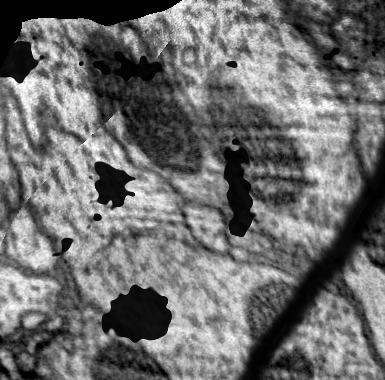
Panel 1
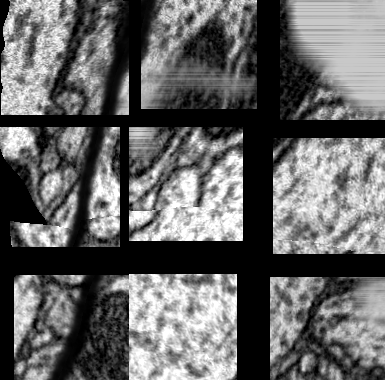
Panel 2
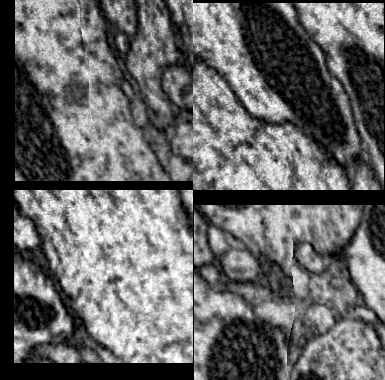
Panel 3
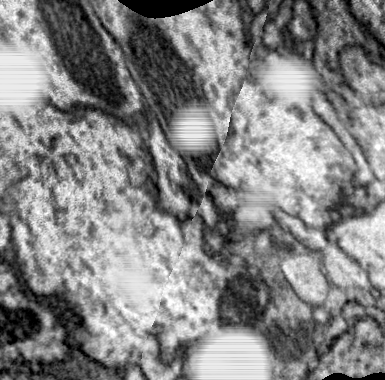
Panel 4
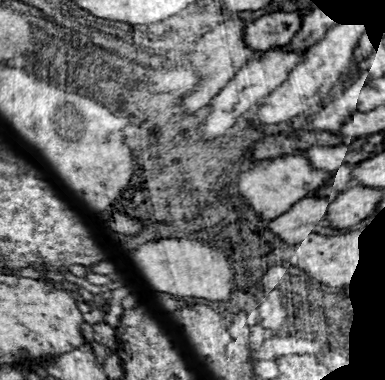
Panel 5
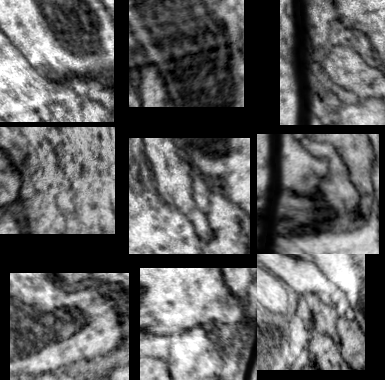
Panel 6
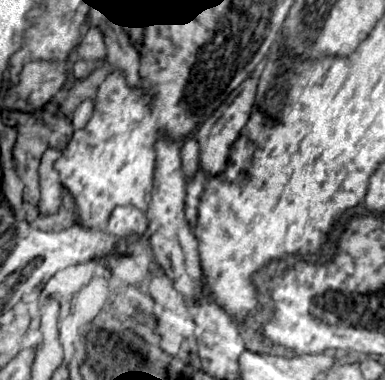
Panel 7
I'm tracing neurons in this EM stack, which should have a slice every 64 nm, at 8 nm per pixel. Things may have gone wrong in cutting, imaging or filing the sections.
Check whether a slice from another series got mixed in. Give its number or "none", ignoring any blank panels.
5

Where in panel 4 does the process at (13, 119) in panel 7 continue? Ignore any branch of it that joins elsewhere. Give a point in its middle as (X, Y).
(376, 130)

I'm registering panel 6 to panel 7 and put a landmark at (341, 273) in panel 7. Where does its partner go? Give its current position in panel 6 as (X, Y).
(58, 294)

